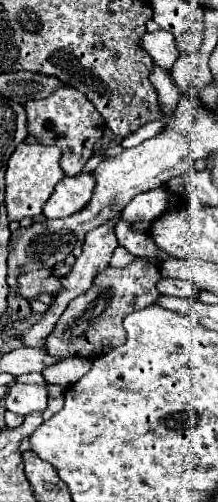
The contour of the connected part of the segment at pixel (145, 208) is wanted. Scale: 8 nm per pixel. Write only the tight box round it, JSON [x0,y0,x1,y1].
[121,188,169,222]

